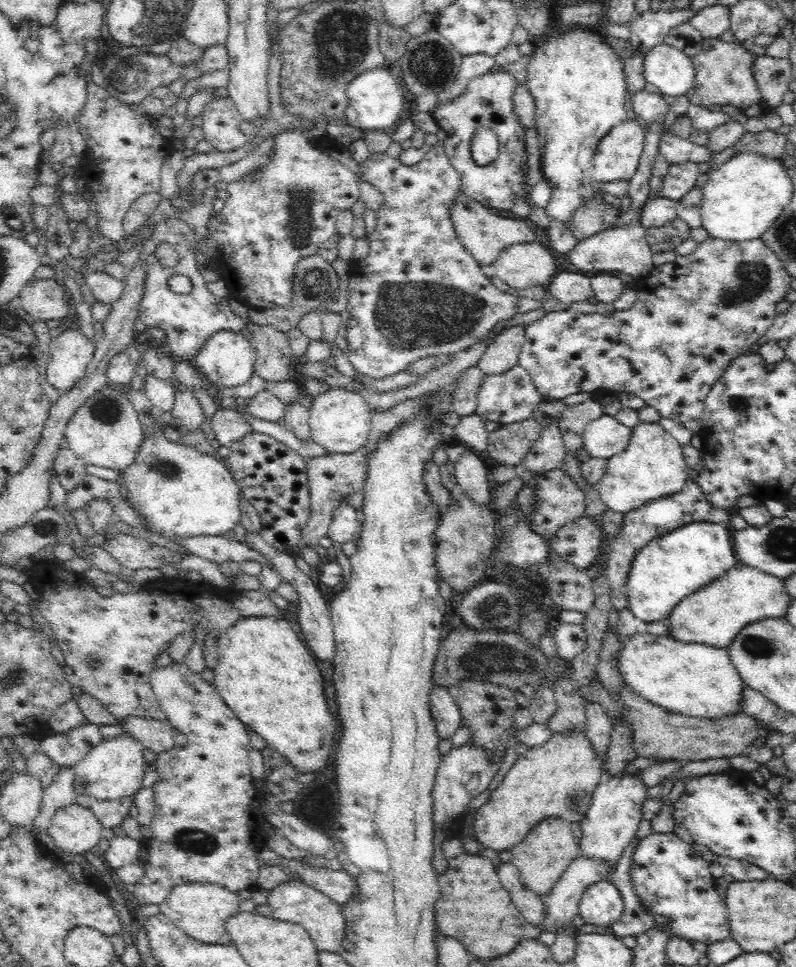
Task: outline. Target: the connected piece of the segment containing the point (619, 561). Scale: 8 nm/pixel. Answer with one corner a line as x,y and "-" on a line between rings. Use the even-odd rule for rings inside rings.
691,480
687,482
683,490
680,490
680,493
653,500
653,502
646,504
644,507
636,508
636,510
631,510
631,512
624,514
620,533
615,536
608,550
608,560
604,570
604,575
608,577
610,589
612,592
624,589
632,558
652,538
662,537
664,534
692,522
716,522
725,526
731,520
732,514
733,510
725,511
712,507
707,502
702,490

